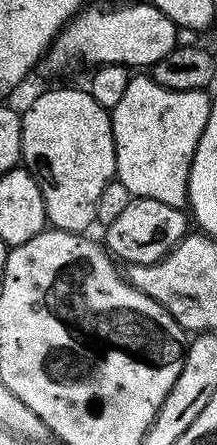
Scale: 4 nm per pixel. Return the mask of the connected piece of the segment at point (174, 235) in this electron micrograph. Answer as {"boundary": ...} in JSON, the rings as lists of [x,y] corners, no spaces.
{"boundary":[[[131,198],[128,206],[116,217],[116,221],[105,224],[104,246],[115,260],[123,264],[158,263],[187,234],[188,215],[181,207],[164,205],[164,201]]]}

